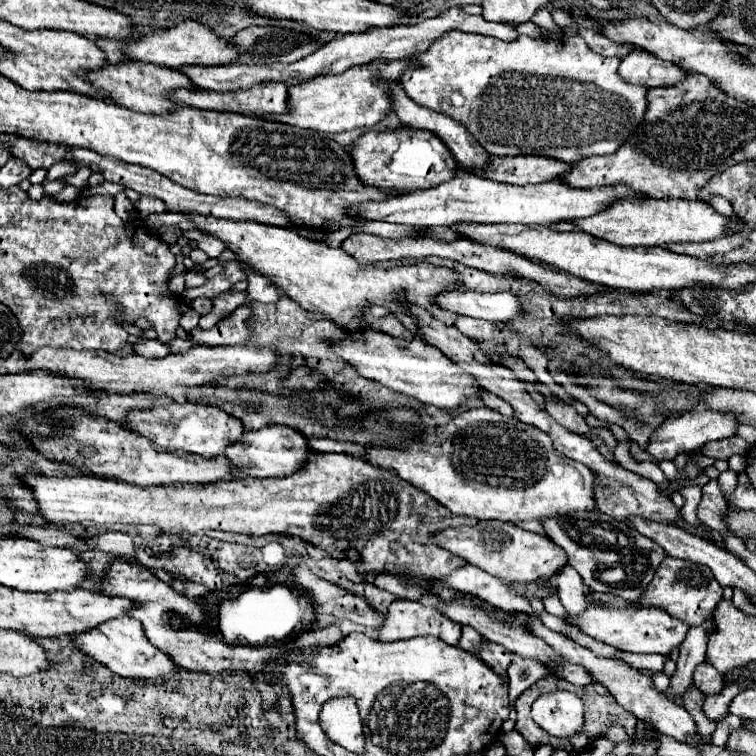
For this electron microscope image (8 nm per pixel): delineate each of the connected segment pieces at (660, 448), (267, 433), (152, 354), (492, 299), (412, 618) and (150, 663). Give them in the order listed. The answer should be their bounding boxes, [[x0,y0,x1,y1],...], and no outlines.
[[645,411,737,461],[225,425,311,479],[133,339,169,359],[433,289,521,323],[379,599,461,643],[71,615,177,679]]

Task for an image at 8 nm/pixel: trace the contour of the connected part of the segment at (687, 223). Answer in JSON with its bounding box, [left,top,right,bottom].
[571,199,725,247]

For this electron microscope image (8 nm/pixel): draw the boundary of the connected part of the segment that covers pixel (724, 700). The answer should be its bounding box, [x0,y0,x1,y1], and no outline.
[703,683,745,723]

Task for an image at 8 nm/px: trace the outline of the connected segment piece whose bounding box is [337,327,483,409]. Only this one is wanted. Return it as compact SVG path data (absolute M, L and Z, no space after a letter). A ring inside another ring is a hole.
M367 327L367 331L361 335L359 333L347 333L347 337L343 337L337 345L341 351L345 351L345 361L351 363L353 369L361 377L371 379L371 381L379 381L381 385L385 385L393 391L411 395L425 405L435 405L441 409L457 409L467 399L479 399L479 393L483 391L479 387L473 387L475 379L471 375L453 375L453 361L449 357L445 357L439 349L423 343L421 339L411 339L411 341L409 339L397 339L397 337L391 337L383 331Z

